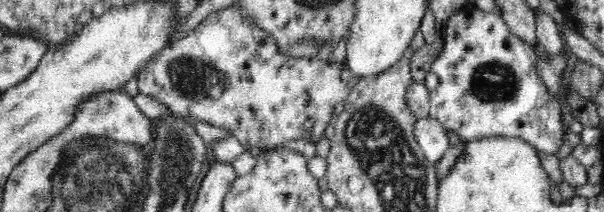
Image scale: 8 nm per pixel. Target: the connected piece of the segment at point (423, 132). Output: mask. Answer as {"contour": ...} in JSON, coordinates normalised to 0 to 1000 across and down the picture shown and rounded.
{"contour":[[[710,547],[690,557],[684,590],[684,642],[697,693],[699,726],[707,764],[727,764],[742,693],[742,632],[738,613]]]}

